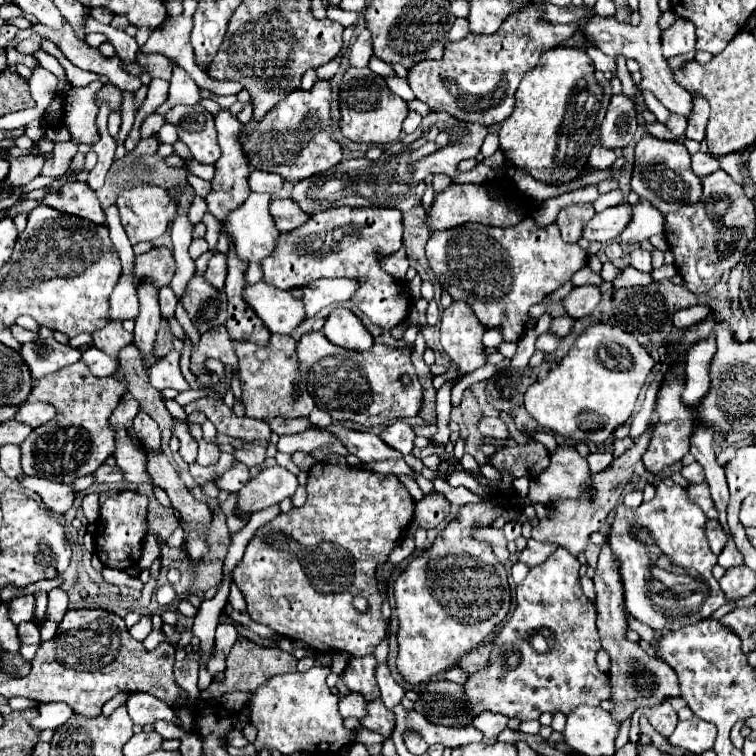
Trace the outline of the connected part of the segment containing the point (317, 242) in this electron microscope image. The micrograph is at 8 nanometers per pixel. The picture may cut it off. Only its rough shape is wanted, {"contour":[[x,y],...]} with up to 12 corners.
{"contour":[[329,208],[281,234],[261,262],[281,290],[357,278],[373,324],[409,294],[377,264],[401,248],[395,208]]}

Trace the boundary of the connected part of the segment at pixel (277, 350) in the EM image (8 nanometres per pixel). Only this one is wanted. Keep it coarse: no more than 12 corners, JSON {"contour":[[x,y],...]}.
{"contour":[[231,340],[249,418],[285,420],[315,408],[297,342]]}

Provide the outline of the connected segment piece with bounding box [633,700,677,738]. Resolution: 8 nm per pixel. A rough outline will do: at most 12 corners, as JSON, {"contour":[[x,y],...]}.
{"contour":[[667,700],[637,708],[635,718],[647,716],[657,732],[669,738],[677,726],[677,712]]}

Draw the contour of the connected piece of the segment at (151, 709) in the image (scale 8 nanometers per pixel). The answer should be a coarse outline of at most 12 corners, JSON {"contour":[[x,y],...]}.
{"contour":[[131,694],[131,720],[139,726],[157,720],[179,724],[173,706],[151,694]]}

